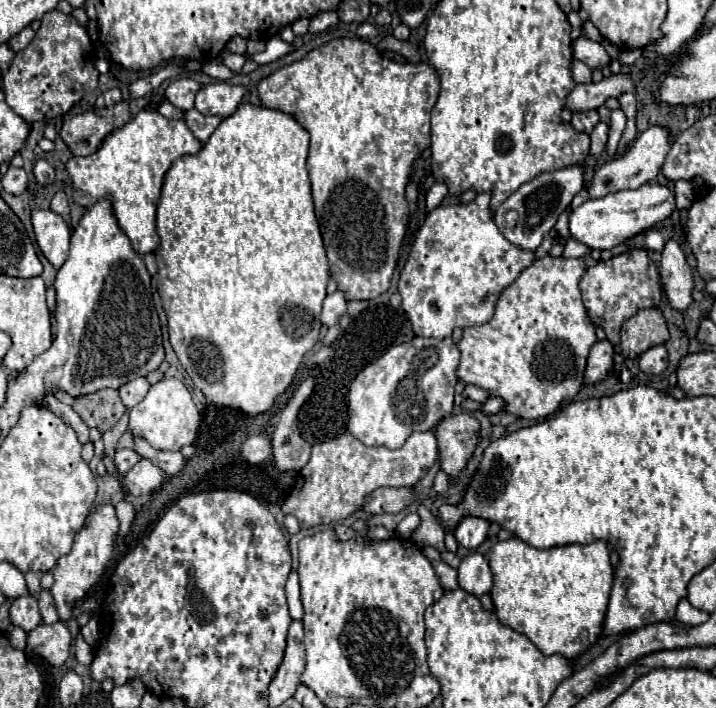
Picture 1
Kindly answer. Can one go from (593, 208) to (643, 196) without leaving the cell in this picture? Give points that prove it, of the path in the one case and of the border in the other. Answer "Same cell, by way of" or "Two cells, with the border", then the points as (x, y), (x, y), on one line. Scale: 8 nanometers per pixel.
Same cell, by way of (619, 206)

